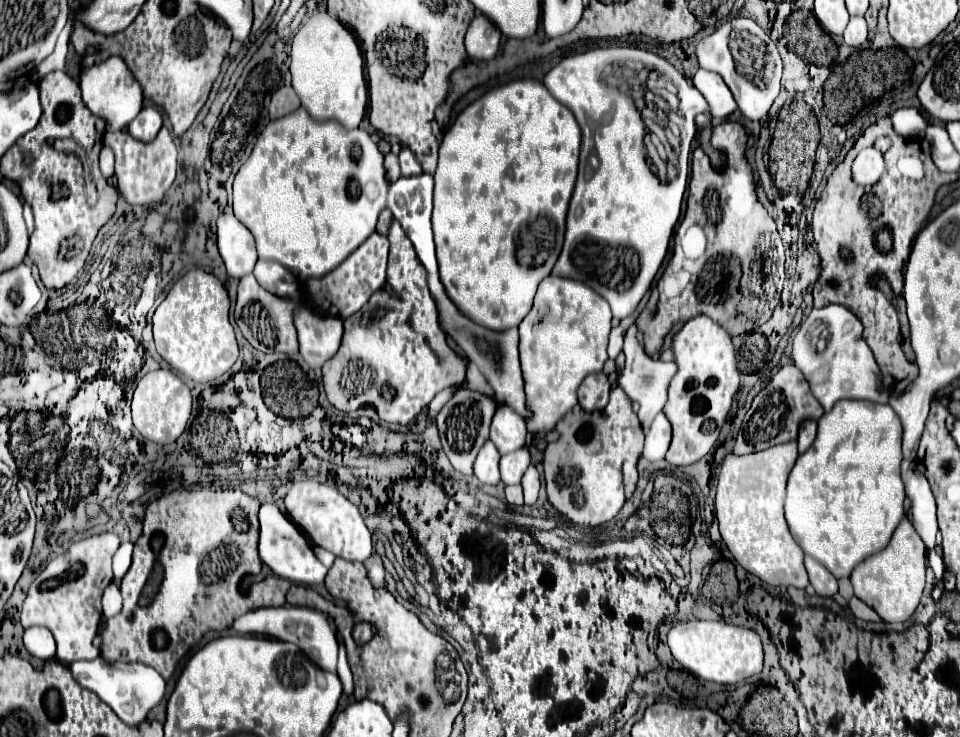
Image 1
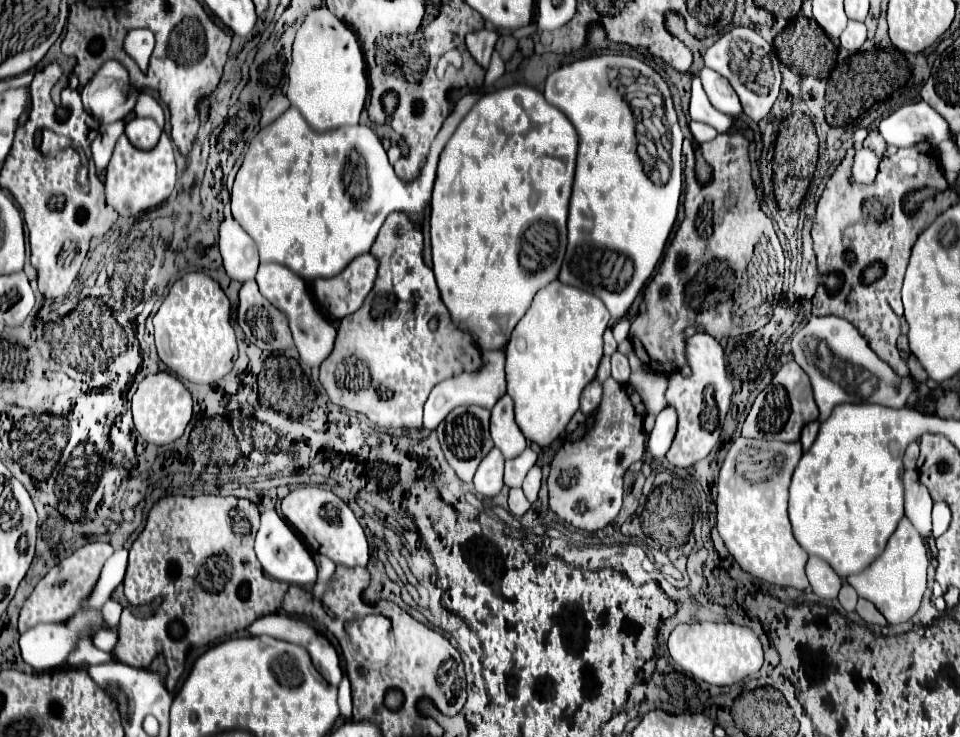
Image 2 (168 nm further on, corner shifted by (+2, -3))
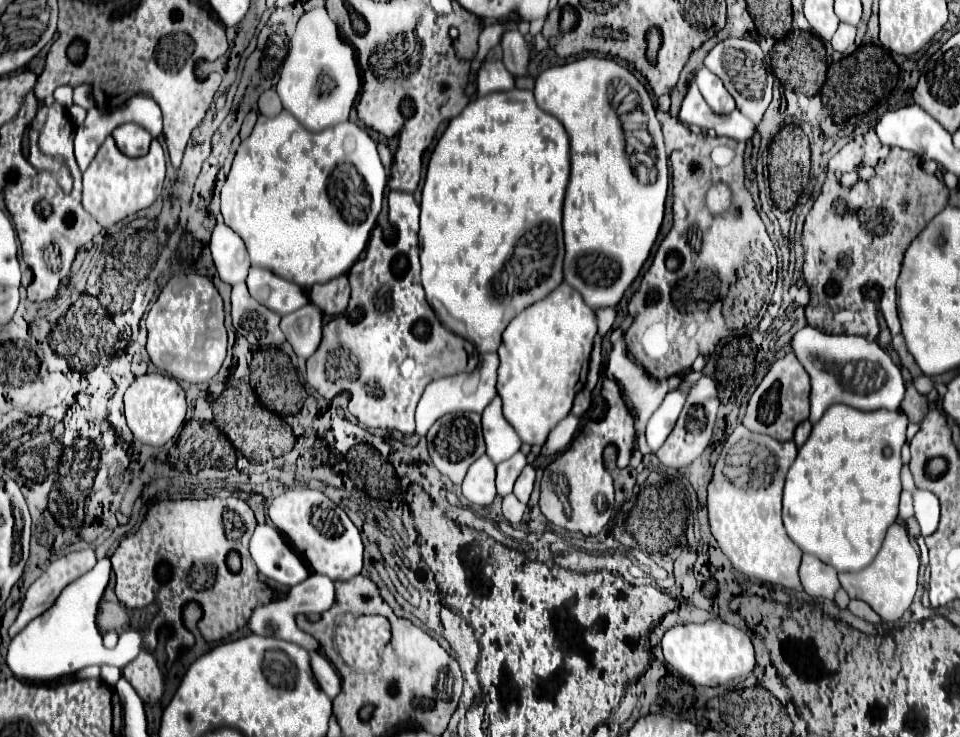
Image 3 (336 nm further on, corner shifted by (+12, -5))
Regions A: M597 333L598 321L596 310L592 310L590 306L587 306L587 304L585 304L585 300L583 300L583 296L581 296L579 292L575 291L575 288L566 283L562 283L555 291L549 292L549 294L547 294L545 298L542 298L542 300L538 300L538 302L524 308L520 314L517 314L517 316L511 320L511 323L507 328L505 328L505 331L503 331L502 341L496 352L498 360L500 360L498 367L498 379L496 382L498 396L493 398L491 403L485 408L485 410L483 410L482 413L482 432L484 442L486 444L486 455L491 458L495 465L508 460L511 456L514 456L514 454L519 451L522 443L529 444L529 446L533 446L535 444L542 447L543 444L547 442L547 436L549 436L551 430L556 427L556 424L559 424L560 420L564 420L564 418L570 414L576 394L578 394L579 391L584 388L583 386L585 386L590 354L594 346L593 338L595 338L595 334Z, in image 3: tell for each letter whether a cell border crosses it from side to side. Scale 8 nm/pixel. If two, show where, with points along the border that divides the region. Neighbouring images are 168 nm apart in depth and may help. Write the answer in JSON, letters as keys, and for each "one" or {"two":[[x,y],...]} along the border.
{"A":{"two":[[498,394],[501,400],[502,415],[522,442]]}}

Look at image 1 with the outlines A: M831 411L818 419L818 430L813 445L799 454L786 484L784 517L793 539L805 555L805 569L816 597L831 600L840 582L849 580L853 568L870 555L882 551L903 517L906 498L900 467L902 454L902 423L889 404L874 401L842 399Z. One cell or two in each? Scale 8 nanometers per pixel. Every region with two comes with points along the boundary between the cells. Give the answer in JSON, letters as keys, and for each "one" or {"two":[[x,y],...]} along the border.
{"A":{"two":[[811,557],[818,560],[840,581]]}}

